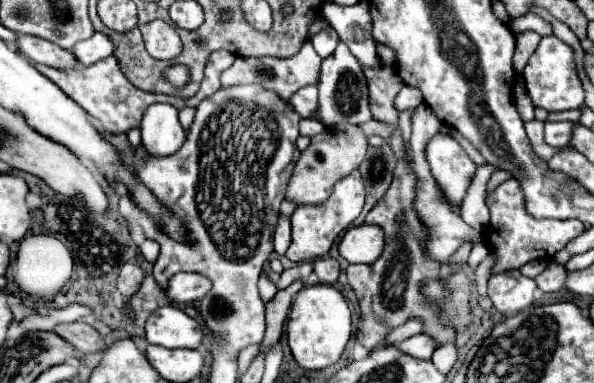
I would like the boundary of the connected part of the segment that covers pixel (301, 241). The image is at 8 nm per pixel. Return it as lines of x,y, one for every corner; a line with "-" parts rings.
354,170
350,176
346,176
336,184
332,196
322,206
296,208
296,212
290,218
292,240
285,253
286,258
292,262
308,262
312,258
324,256
330,250
334,238
340,236
350,226
352,220
358,218
358,214
362,212
362,206
364,206
364,184
362,184
360,172

